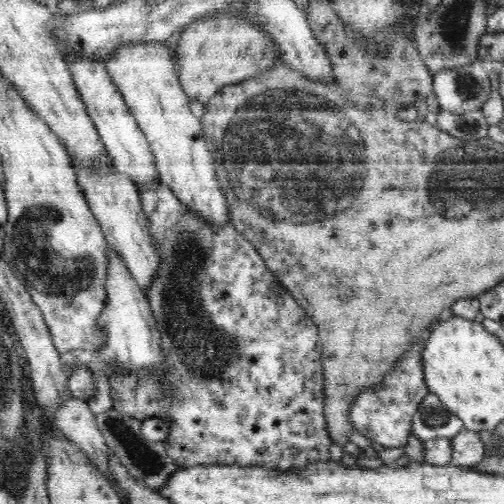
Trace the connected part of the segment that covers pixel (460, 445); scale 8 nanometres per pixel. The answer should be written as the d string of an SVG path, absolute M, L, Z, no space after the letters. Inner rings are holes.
M461 430L453 439L453 456L449 465L472 468L485 458L484 441L473 430Z

